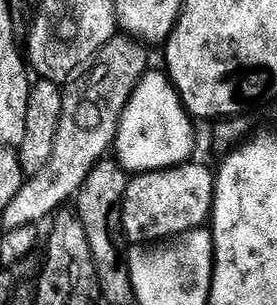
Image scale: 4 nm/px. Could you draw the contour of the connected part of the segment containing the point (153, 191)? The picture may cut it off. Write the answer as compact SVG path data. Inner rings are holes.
M198 161L181 163L162 171L142 171L128 180L121 201L120 223L130 244L152 245L204 228L213 210L215 175Z

